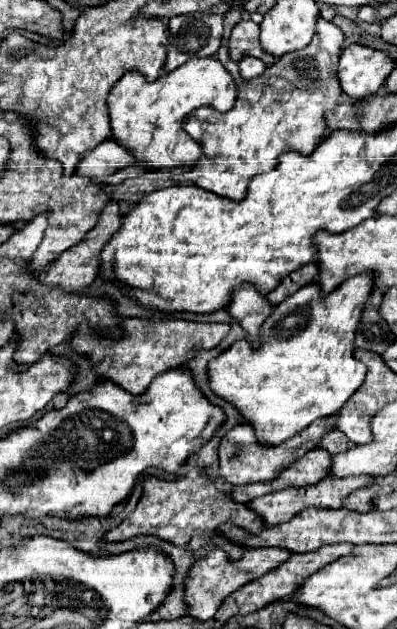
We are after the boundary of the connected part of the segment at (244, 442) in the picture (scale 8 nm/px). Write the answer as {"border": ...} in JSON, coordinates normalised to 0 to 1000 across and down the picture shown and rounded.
{"border":[[[819,663],[809,669],[793,669],[788,676],[778,676],[778,682],[763,682],[748,695],[733,695],[728,701],[718,701],[708,707],[662,711],[642,701],[642,685],[632,676],[622,676],[622,672],[597,676],[572,692],[557,695],[557,704],[552,704],[552,755],[582,771],[688,765],[688,758],[698,758],[743,730],[768,723],[778,714],[798,711],[804,698],[834,682],[844,682],[844,663]]]}

